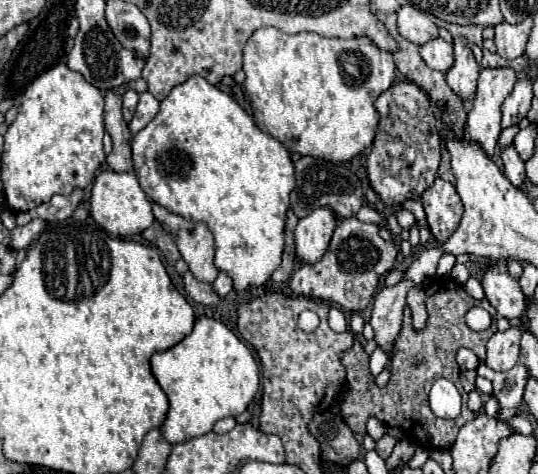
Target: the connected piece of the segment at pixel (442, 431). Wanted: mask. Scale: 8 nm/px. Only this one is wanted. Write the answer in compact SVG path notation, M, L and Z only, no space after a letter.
M451 277L431 279L431 283L425 285L425 307L429 311L427 325L421 331L415 331L413 321L411 321L411 311L409 311L409 307L405 307L403 327L401 327L399 337L395 339L395 345L391 351L391 379L389 379L387 387L383 387L383 389L379 389L375 385L375 379L369 373L369 356L365 353L360 341L355 339L353 349L349 349L343 355L343 365L347 367L349 391L341 405L341 413L353 433L365 433L365 423L369 417L377 417L387 427L397 427L403 433L407 433L407 437L415 445L437 447L437 449L439 447L449 449L453 445L459 429L475 417L475 413L471 409L467 409L467 405L465 405L467 393L461 387L457 387L459 393L463 395L463 409L461 409L459 417L439 419L429 409L429 389L441 377L451 379L455 385L459 385L459 365L455 365L455 353L459 347L465 345L467 337L477 335L467 329L465 319L463 319L467 309L471 309L475 305L485 307L493 317L491 327L485 331L485 341L487 341L497 331L497 311L489 305L489 301L487 299L475 301Z

